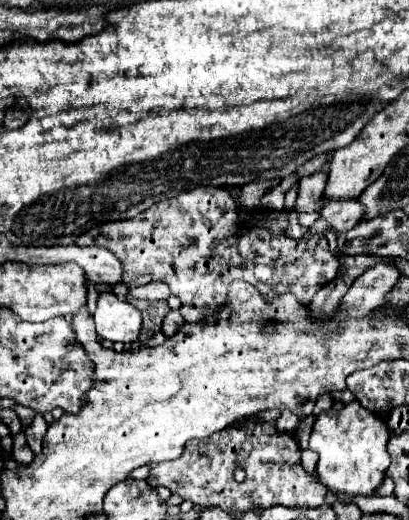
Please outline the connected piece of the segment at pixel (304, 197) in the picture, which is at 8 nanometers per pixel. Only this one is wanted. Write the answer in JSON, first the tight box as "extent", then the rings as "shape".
{"extent":[293,167,327,213],"shape":[[[327,167],[325,171],[321,171],[321,175],[311,175],[309,179],[301,179],[299,181],[299,195],[297,201],[293,205],[295,213],[311,213],[311,211],[319,211],[321,209],[321,191],[325,189],[325,179],[327,179]]]}

